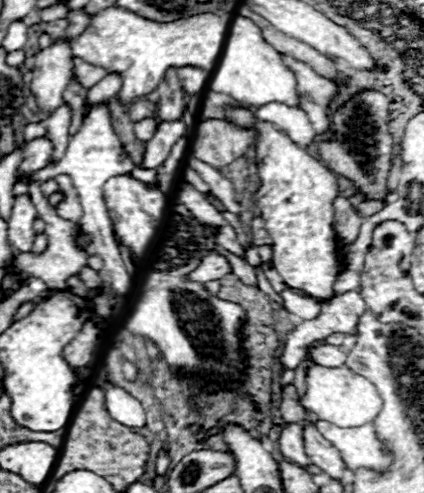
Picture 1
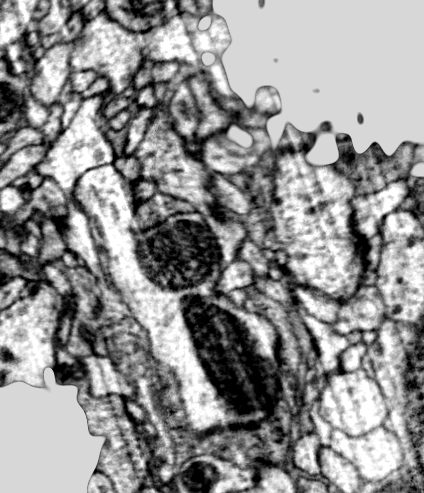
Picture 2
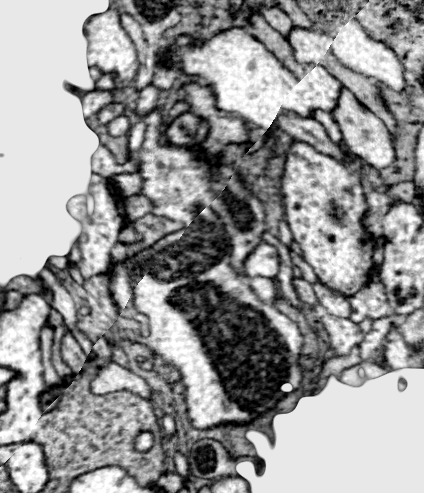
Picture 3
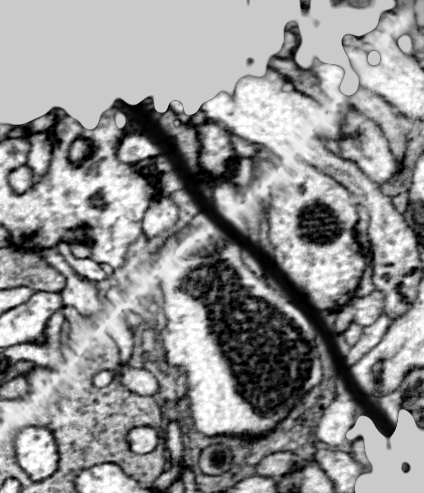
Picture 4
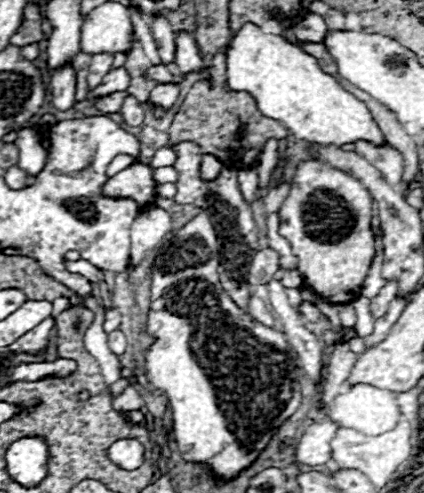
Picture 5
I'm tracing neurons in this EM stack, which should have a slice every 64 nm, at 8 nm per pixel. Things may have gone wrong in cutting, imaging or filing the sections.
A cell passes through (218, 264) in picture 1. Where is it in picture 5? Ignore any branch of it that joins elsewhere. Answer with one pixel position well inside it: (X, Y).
(265, 262)

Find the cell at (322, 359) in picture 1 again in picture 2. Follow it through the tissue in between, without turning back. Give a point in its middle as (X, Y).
(351, 362)

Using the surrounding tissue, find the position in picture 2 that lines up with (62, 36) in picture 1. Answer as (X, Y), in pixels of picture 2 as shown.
(56, 49)

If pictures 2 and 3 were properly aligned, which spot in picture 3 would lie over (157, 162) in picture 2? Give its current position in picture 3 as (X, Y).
(151, 180)

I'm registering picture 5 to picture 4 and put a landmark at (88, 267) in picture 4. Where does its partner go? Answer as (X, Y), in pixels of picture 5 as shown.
(82, 272)

